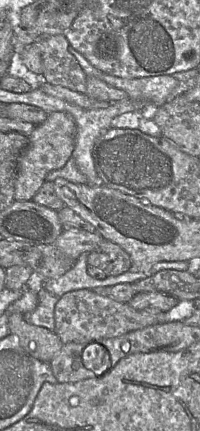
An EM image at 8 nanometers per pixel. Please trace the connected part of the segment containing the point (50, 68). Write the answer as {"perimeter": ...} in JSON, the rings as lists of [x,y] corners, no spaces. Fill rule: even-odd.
{"perimeter":[[[65,35],[38,38],[34,43],[42,59],[40,81],[85,94],[87,75],[68,51],[70,44]]]}

